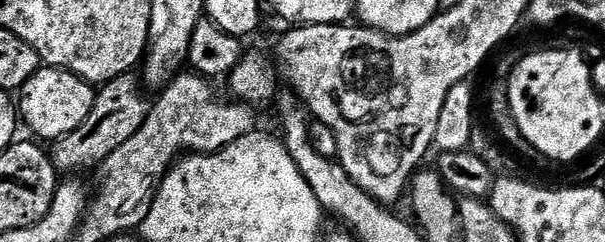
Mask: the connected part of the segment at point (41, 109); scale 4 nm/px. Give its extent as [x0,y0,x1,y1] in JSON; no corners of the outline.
[19,66,95,140]

